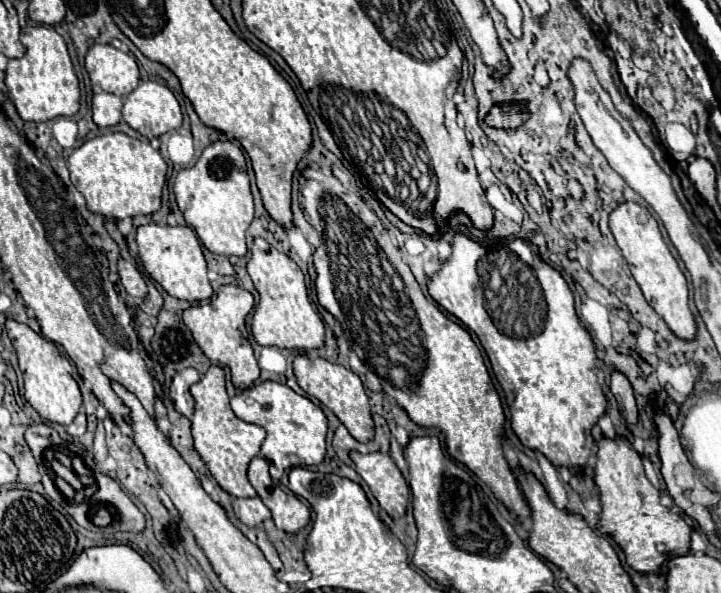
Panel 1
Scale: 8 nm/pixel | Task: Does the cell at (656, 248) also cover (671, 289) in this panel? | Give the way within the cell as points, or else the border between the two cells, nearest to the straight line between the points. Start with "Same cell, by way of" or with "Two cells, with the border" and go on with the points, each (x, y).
Same cell, by way of (664, 269)

